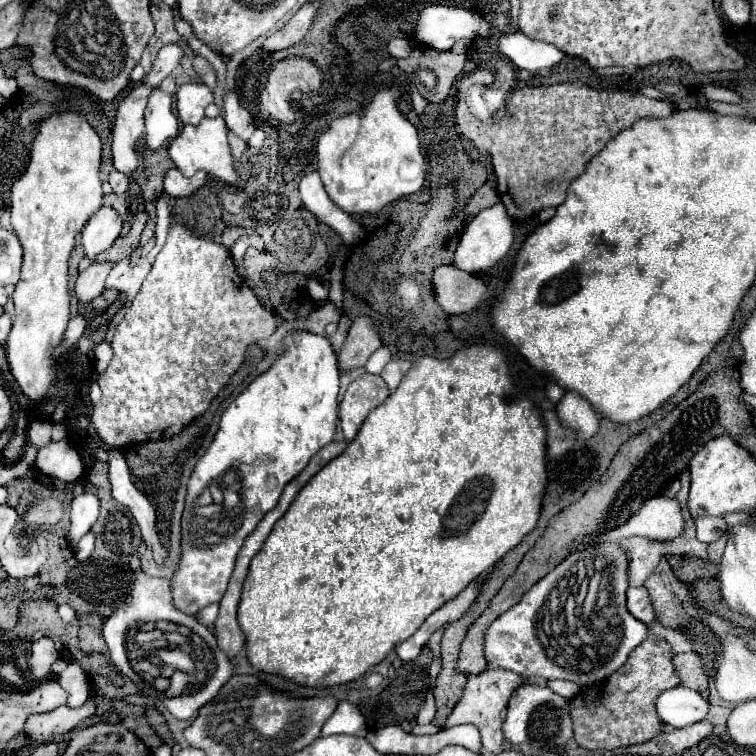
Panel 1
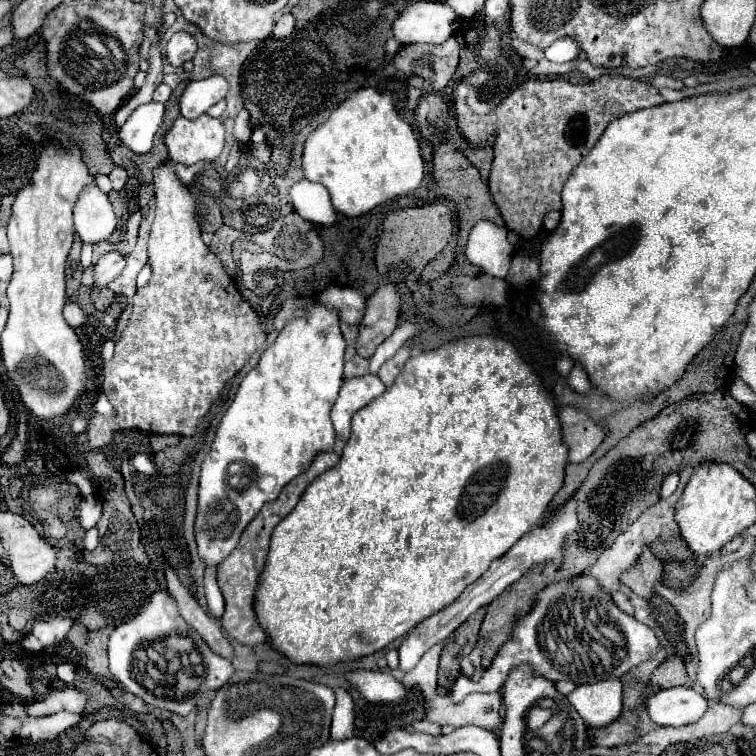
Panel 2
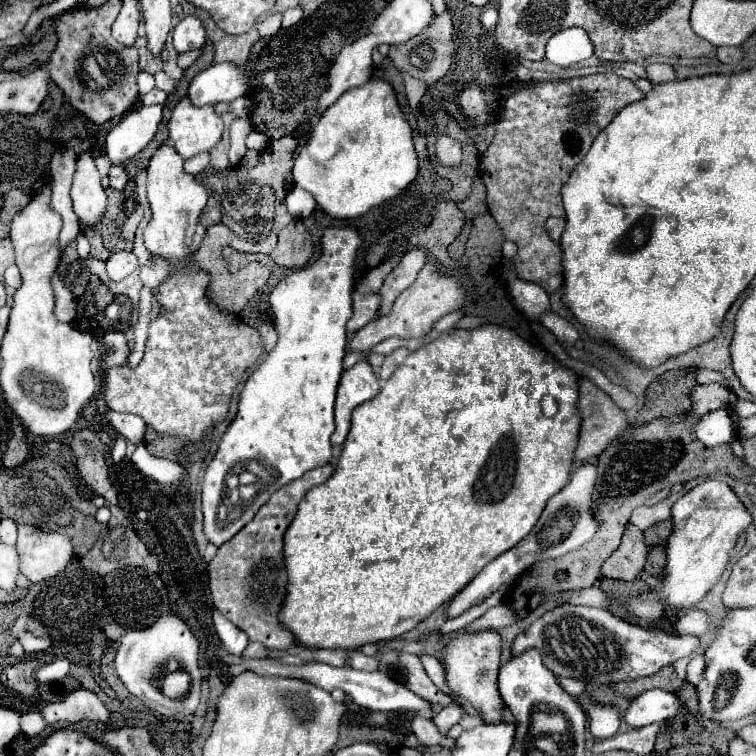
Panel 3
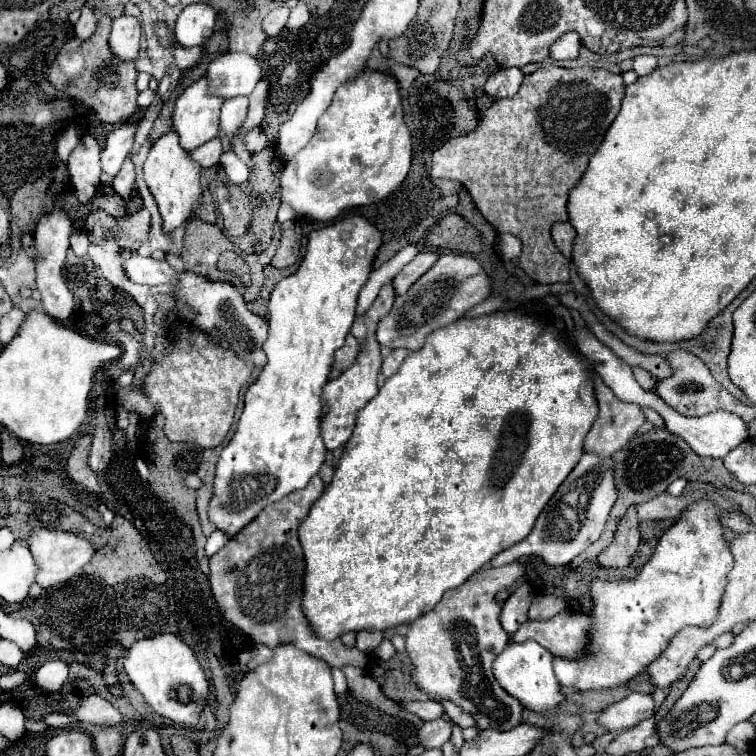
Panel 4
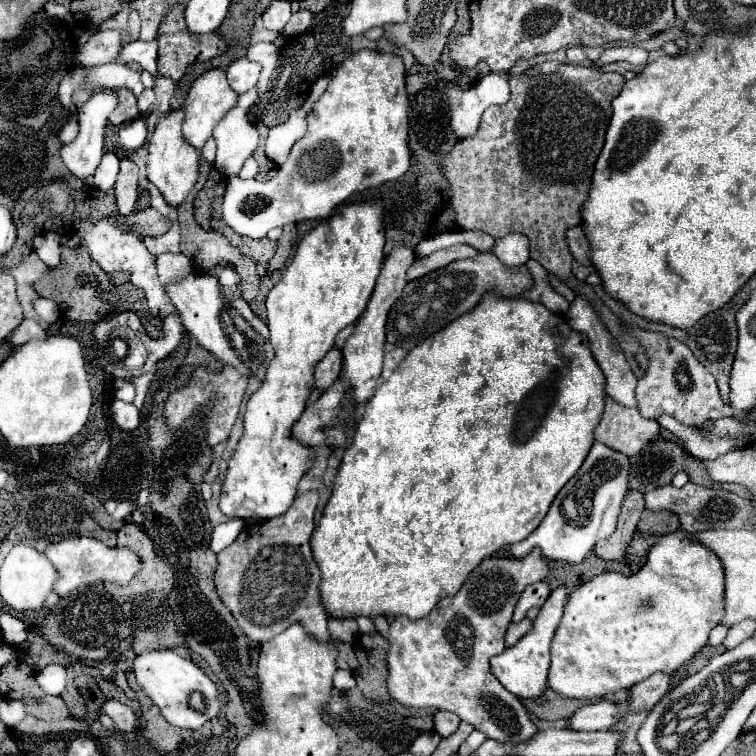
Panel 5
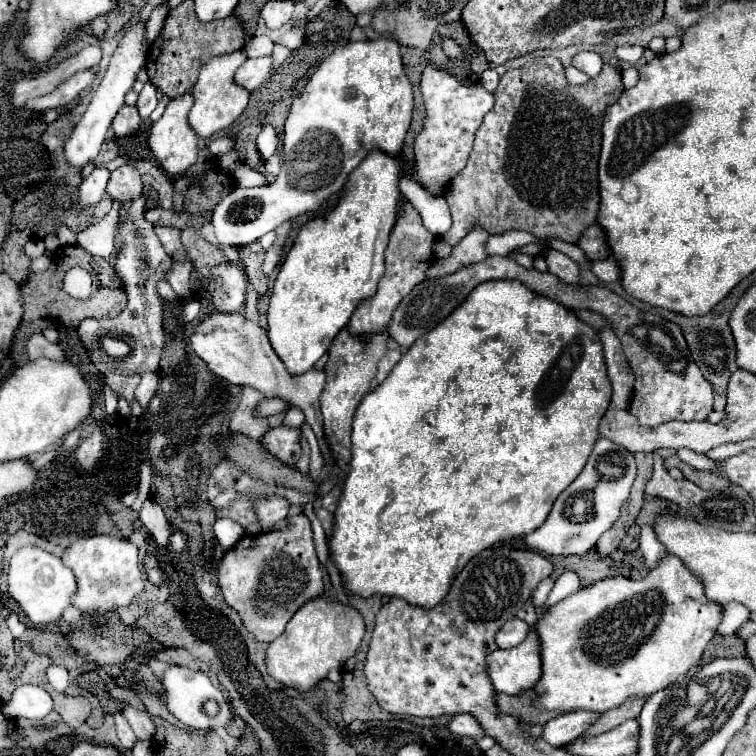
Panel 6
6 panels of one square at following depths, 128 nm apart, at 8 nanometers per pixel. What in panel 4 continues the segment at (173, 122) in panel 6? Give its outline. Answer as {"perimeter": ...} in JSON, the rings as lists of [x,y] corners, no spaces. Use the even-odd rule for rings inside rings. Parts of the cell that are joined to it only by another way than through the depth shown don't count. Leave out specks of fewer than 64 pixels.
{"perimeter":[[[168,132],[164,136],[160,136],[154,146],[148,152],[148,158],[144,162],[144,180],[148,184],[148,188],[152,190],[156,204],[160,208],[162,220],[164,220],[164,230],[172,232],[178,226],[184,226],[190,218],[192,212],[196,208],[196,200],[200,200],[202,196],[202,188],[200,188],[200,164],[196,164],[190,158],[190,152],[184,150],[178,142],[176,132]]]}

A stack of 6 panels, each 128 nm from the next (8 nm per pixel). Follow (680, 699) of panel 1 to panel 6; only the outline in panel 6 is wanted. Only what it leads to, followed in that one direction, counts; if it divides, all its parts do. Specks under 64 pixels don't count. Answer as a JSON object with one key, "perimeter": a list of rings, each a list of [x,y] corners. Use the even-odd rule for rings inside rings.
{"perimeter":[[[572,712],[562,714],[548,724],[544,724],[544,730],[540,734],[540,740],[548,742],[552,748],[564,748],[568,740],[576,740],[592,720],[598,720],[594,712]]]}

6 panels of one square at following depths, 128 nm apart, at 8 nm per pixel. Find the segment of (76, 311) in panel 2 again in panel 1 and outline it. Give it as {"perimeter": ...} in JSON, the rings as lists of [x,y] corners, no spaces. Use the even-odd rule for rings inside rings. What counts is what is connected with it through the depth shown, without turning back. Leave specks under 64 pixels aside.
{"perimeter":[[[76,314],[74,318],[70,318],[68,330],[66,330],[66,334],[64,334],[64,344],[62,344],[62,348],[56,350],[56,354],[62,354],[62,352],[66,352],[72,344],[76,344],[78,338],[82,336],[84,328],[86,328],[86,320],[84,320],[82,314]]]}

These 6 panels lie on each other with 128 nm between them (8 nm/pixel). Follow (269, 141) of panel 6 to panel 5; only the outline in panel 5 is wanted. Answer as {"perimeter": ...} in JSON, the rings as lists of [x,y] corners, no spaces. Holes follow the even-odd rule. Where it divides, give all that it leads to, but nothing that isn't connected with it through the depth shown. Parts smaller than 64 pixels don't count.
{"perimeter":[[[322,76],[318,78],[314,84],[312,84],[312,94],[310,98],[306,100],[306,104],[298,110],[294,110],[290,114],[290,118],[282,124],[282,126],[274,126],[270,128],[268,132],[268,138],[266,138],[266,144],[264,144],[264,152],[266,156],[274,162],[274,164],[284,164],[286,158],[288,158],[288,152],[292,148],[292,144],[304,136],[306,132],[306,122],[304,118],[308,116],[308,112],[312,110],[312,104],[316,100],[316,96],[320,96],[320,92],[324,92],[326,84],[328,84],[330,76]]]}

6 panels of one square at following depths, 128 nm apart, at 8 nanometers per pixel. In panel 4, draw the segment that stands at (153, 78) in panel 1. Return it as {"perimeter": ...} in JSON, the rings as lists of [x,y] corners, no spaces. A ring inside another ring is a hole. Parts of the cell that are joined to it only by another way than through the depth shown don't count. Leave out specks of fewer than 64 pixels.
{"perimeter":[[[196,2],[186,6],[178,20],[176,20],[176,40],[178,44],[190,48],[190,46],[202,46],[210,34],[214,32],[216,22],[216,8],[206,2]]]}

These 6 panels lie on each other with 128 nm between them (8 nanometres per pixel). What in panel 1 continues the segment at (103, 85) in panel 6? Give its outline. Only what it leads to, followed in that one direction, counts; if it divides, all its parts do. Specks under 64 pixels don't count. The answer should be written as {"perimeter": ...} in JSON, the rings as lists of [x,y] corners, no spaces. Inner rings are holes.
{"perimeter":[[[100,206],[98,212],[82,228],[82,246],[86,256],[94,260],[96,254],[110,248],[112,242],[118,238],[120,230],[122,230],[120,216],[110,206]]]}

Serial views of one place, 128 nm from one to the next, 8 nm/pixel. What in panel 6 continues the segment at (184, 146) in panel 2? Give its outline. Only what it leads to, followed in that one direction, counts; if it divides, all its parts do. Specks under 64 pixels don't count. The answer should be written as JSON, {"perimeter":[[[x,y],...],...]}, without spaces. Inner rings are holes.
{"perimeter":[[[236,50],[236,52],[230,52],[230,54],[220,54],[216,58],[208,60],[208,64],[204,64],[204,68],[200,70],[198,82],[192,88],[194,106],[190,110],[188,122],[190,122],[190,126],[196,130],[196,134],[202,140],[206,140],[212,134],[228,128],[244,112],[244,108],[248,104],[248,98],[250,98],[250,92],[246,88],[242,88],[234,80],[234,74],[244,64],[246,58],[248,58],[246,50]]]}

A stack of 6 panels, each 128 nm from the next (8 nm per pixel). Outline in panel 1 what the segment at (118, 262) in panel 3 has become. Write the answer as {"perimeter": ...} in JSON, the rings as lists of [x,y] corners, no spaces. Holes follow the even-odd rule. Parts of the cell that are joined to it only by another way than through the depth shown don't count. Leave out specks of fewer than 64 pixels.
{"perimeter":[[[108,260],[106,262],[92,262],[88,266],[88,270],[80,272],[80,276],[76,280],[76,288],[74,288],[76,298],[86,304],[86,302],[92,302],[96,296],[100,296],[110,270],[112,270],[112,264]]]}

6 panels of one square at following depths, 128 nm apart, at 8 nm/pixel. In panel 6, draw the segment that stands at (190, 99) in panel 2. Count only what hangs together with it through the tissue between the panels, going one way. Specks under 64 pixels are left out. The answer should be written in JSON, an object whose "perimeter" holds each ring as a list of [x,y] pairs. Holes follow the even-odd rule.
{"perimeter":[[[260,56],[260,58],[248,58],[236,72],[236,82],[244,86],[246,90],[256,90],[264,84],[264,80],[272,78],[276,74],[274,70],[274,58],[272,56]]]}

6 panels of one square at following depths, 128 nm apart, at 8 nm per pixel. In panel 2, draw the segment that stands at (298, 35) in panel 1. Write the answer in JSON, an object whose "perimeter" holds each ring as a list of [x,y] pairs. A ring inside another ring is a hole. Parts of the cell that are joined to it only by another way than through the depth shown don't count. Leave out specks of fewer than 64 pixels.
{"perimeter":[[[286,12],[286,14],[282,14],[280,20],[276,22],[276,26],[274,26],[274,36],[276,36],[276,38],[286,38],[286,36],[290,36],[290,34],[294,32],[294,26],[296,26],[294,16],[292,16],[290,12]]]}

